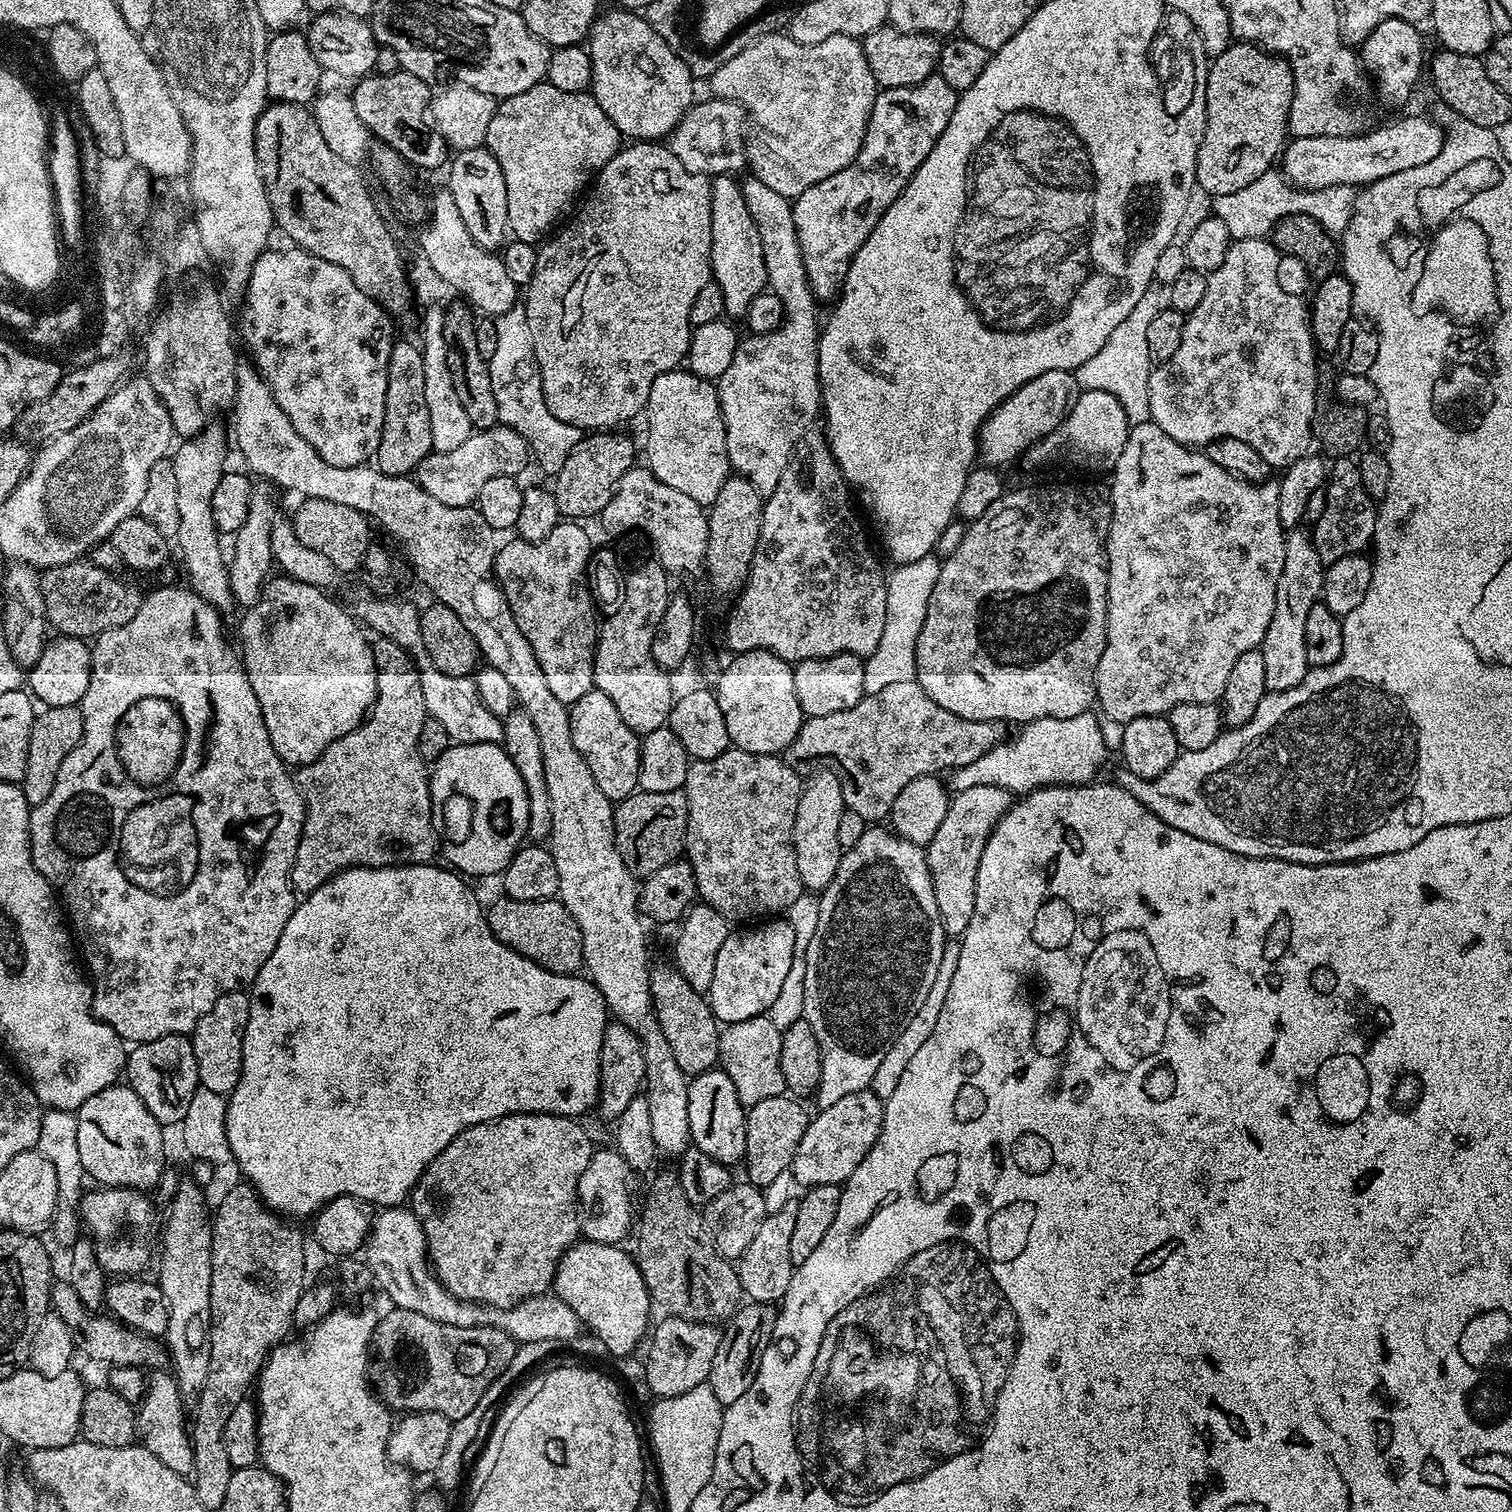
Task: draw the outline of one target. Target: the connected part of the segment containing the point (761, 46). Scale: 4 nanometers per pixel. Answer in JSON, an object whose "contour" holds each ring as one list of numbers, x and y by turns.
{"contour":[[771,32,758,38,742,54,717,63,710,84,713,97,742,105,751,127,752,124,756,127,756,133,747,137,747,167,751,175,789,198,801,196,810,186,822,182,822,178,830,178,830,174,838,174,838,170,846,170,854,162,878,91,874,74,870,74,866,63,863,43,857,37,835,36,821,44,799,44,784,32]]}

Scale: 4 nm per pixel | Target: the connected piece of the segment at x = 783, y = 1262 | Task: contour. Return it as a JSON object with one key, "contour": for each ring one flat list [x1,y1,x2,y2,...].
{"contour":[[790,1198,780,1209,769,1211,768,1217,758,1229,758,1235,750,1241,750,1246,740,1256,738,1271,743,1295,754,1304,776,1304,783,1301,794,1273,790,1258,790,1237,794,1231,794,1221,798,1215,798,1199]]}

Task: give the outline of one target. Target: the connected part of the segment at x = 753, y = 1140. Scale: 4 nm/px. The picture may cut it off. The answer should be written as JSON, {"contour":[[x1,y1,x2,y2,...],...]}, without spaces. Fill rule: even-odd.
{"contour":[[791,1095,775,1096,758,1102,746,1112,746,1150,742,1161,742,1169,746,1175,747,1183,755,1188,768,1190,768,1187,787,1173,792,1166,792,1159,798,1150,798,1142,802,1142,802,1134,806,1134,806,1126,810,1119,800,1104,799,1099]]}

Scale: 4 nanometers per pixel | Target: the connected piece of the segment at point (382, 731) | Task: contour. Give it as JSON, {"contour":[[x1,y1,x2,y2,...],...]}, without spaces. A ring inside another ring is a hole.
{"contour":[[377,639,372,644,374,654,374,666,376,667,376,700,372,703,372,709,364,717,363,723,359,724,350,734,338,738,319,756,313,764,301,767,295,773,294,779,304,797,304,825,296,851,296,861,292,867,292,887,297,893,307,894,318,890,338,872,345,872,347,868,388,868,391,864,408,864,411,866,424,866,429,863,432,855,438,852,438,837,436,834,436,822,432,819,432,795,430,794,430,768,422,758,418,750,418,734,422,734,422,726,430,717,426,710,426,698,422,698,422,682,420,672,414,666,414,662,393,640]]}

